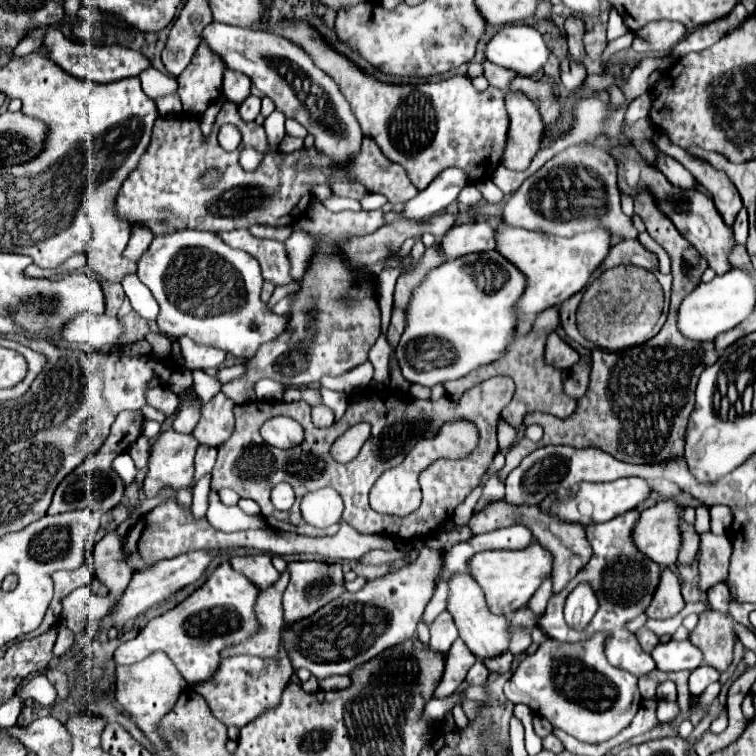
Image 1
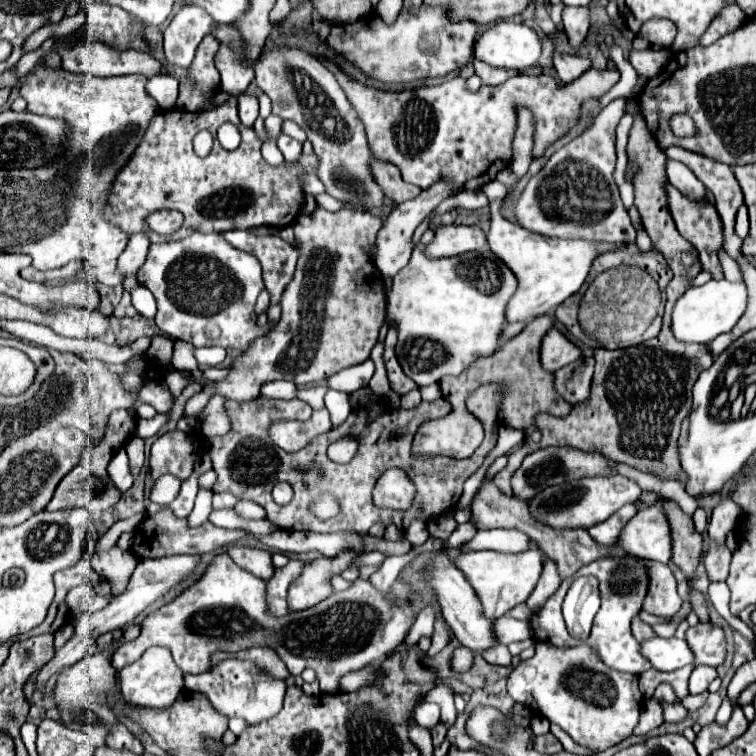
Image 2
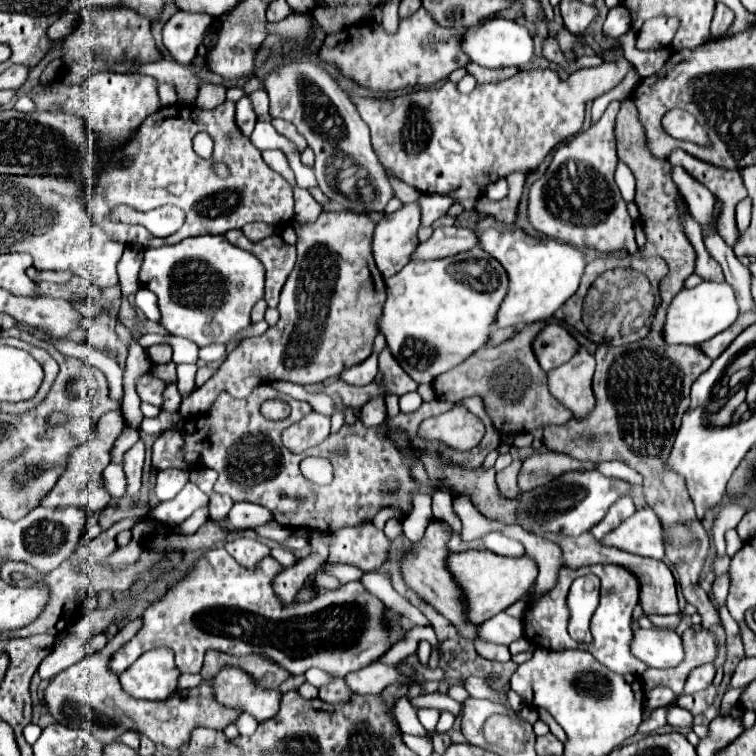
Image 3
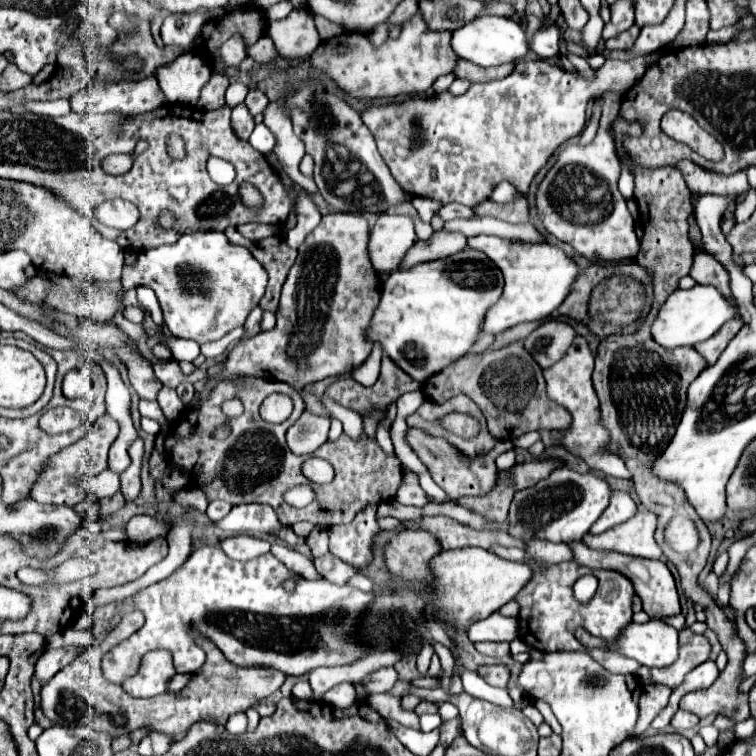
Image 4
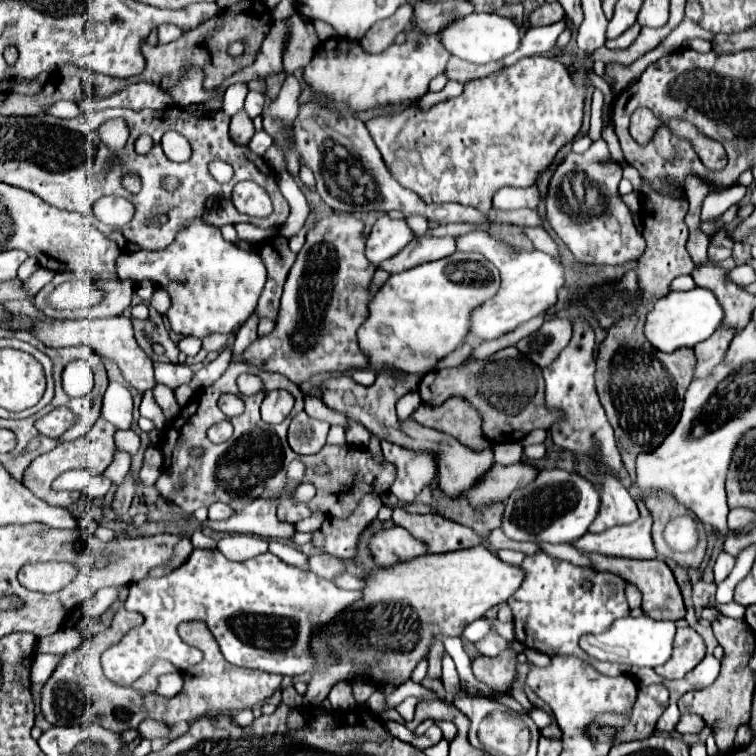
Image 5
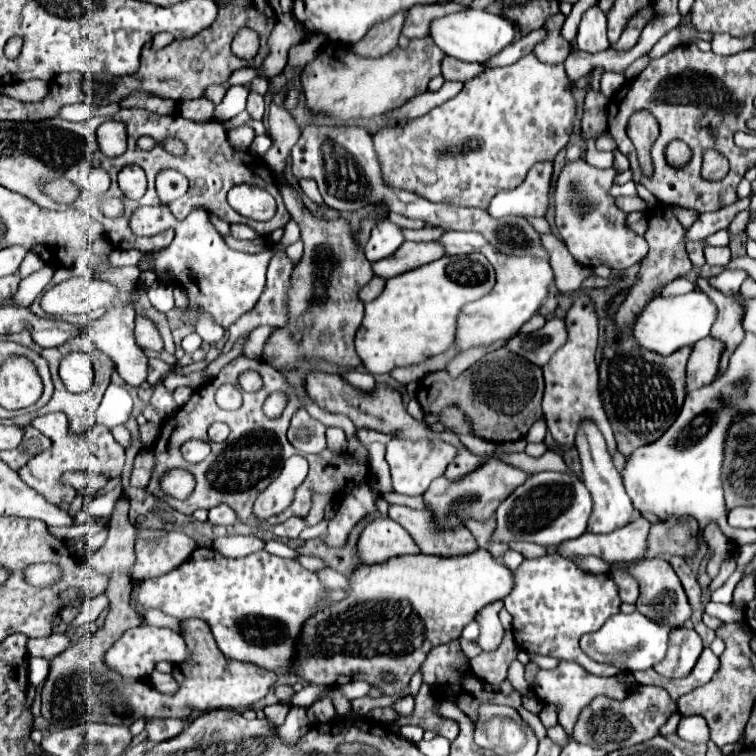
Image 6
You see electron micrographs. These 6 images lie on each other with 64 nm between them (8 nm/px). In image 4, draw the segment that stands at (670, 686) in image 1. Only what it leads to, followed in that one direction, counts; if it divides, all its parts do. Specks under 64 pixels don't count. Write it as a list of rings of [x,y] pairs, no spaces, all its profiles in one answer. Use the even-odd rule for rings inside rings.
[[[650,684],[646,686],[646,690],[642,692],[640,696],[640,712],[638,712],[638,722],[636,722],[636,728],[634,732],[630,732],[632,738],[638,738],[642,736],[648,728],[650,728],[650,722],[658,716],[658,712],[668,704],[668,698],[670,698],[670,688],[662,686],[662,684]]]

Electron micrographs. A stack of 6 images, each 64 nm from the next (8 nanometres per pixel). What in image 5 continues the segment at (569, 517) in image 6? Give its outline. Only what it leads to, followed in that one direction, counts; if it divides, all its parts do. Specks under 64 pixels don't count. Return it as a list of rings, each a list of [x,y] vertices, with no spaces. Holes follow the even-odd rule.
[[[560,468],[542,470],[534,482],[518,488],[506,500],[502,514],[502,532],[512,540],[522,542],[544,542],[544,544],[562,544],[574,542],[588,532],[590,522],[594,520],[600,506],[600,494],[586,478],[580,478],[574,472]]]

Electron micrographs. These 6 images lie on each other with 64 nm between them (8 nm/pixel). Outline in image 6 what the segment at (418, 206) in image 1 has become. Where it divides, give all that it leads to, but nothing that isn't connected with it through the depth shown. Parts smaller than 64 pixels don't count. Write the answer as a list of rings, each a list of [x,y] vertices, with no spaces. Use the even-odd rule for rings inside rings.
[[[382,220],[374,230],[372,230],[372,236],[368,240],[368,244],[364,246],[364,256],[370,260],[370,262],[376,262],[376,260],[382,260],[390,254],[394,254],[400,244],[404,242],[404,236],[402,236],[402,230],[392,224],[390,220]]]

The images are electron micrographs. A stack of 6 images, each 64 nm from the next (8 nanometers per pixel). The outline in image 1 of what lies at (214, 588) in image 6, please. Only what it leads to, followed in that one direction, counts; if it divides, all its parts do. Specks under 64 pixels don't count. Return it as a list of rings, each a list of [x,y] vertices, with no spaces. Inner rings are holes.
[[[414,540],[420,556],[414,564],[396,574],[368,580],[358,592],[344,592],[338,600],[322,606],[314,616],[288,624],[280,632],[280,644],[290,656],[294,672],[298,668],[310,670],[318,680],[334,674],[350,674],[356,666],[366,664],[394,644],[412,638],[426,604],[432,598],[434,582],[440,570],[440,552],[428,550],[424,540]],[[224,560],[186,600],[182,600],[162,616],[152,618],[136,638],[122,642],[114,652],[116,664],[134,664],[144,660],[154,650],[164,650],[188,684],[206,680],[216,672],[220,664],[220,650],[236,646],[258,632],[258,618],[254,614],[258,594],[258,586],[246,580],[246,576],[240,576],[240,572],[234,570],[228,560]]]

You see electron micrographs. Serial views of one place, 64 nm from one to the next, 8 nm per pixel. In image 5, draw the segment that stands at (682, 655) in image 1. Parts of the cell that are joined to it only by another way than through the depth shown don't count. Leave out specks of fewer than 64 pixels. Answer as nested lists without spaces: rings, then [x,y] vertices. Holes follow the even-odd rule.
[[[626,616],[622,620],[616,620],[610,630],[602,634],[586,634],[580,638],[580,648],[596,658],[596,660],[608,660],[608,662],[618,662],[618,664],[630,664],[638,668],[656,668],[664,664],[670,654],[672,654],[672,644],[674,644],[674,632],[676,626],[674,622],[668,620],[652,620],[648,616]]]

